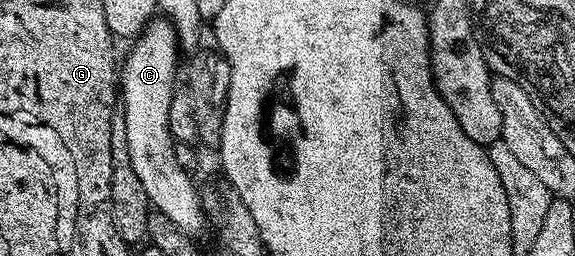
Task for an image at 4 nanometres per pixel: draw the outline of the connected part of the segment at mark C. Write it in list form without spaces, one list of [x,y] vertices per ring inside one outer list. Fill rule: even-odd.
[[[152,18],[131,45],[127,61],[121,64],[121,111],[129,142],[129,162],[141,186],[145,186],[152,209],[165,214],[185,234],[198,237],[203,224],[205,228],[203,202],[197,188],[195,192],[192,173],[177,163],[177,142],[169,130],[169,102],[177,87],[175,67],[181,57],[179,36],[171,20]]]

